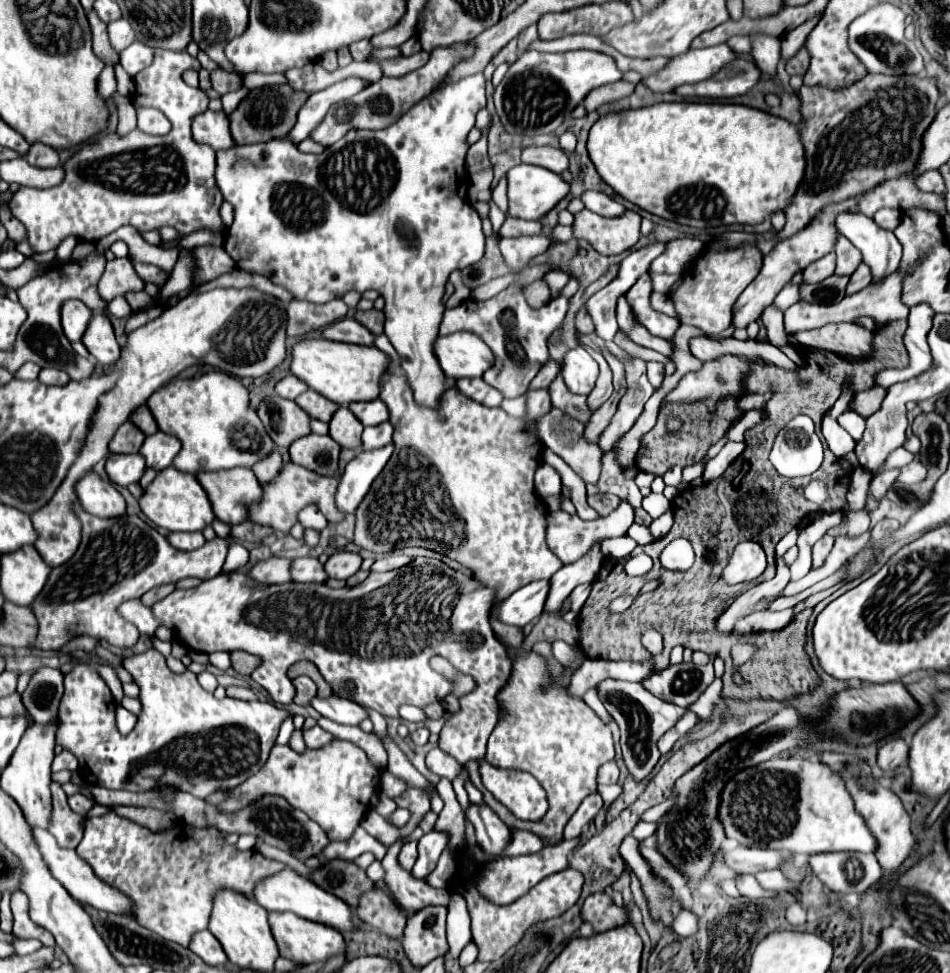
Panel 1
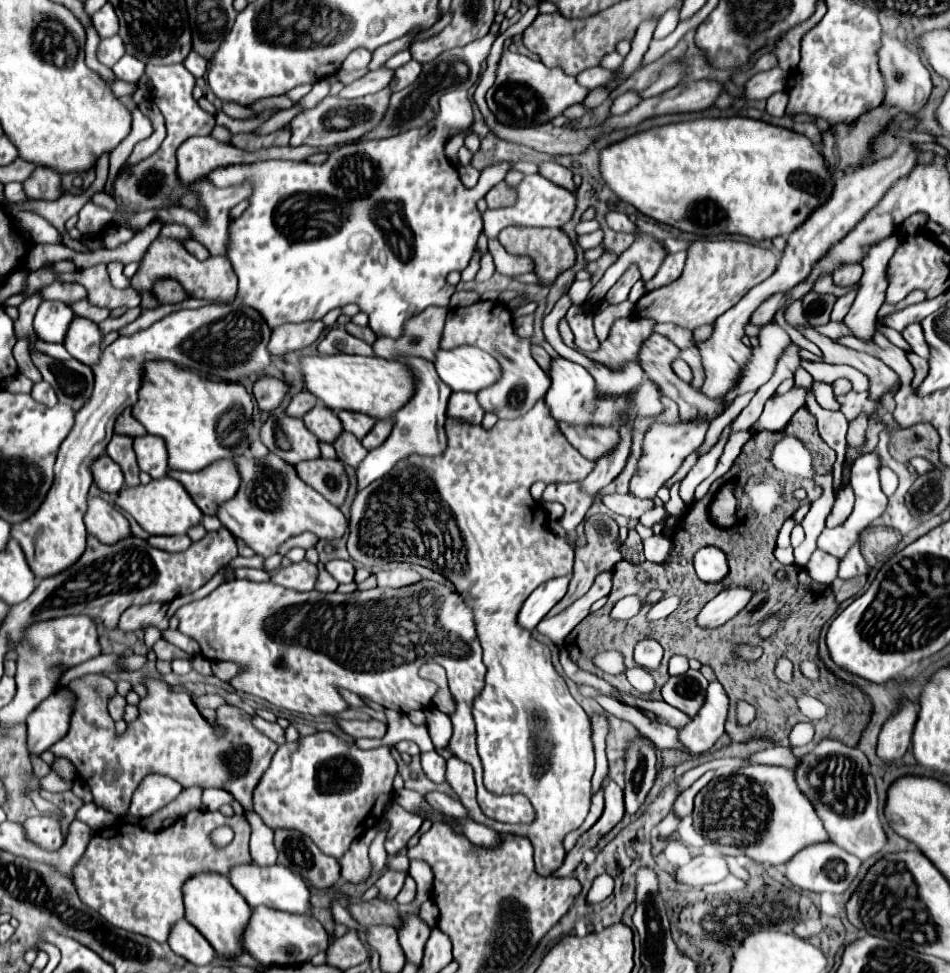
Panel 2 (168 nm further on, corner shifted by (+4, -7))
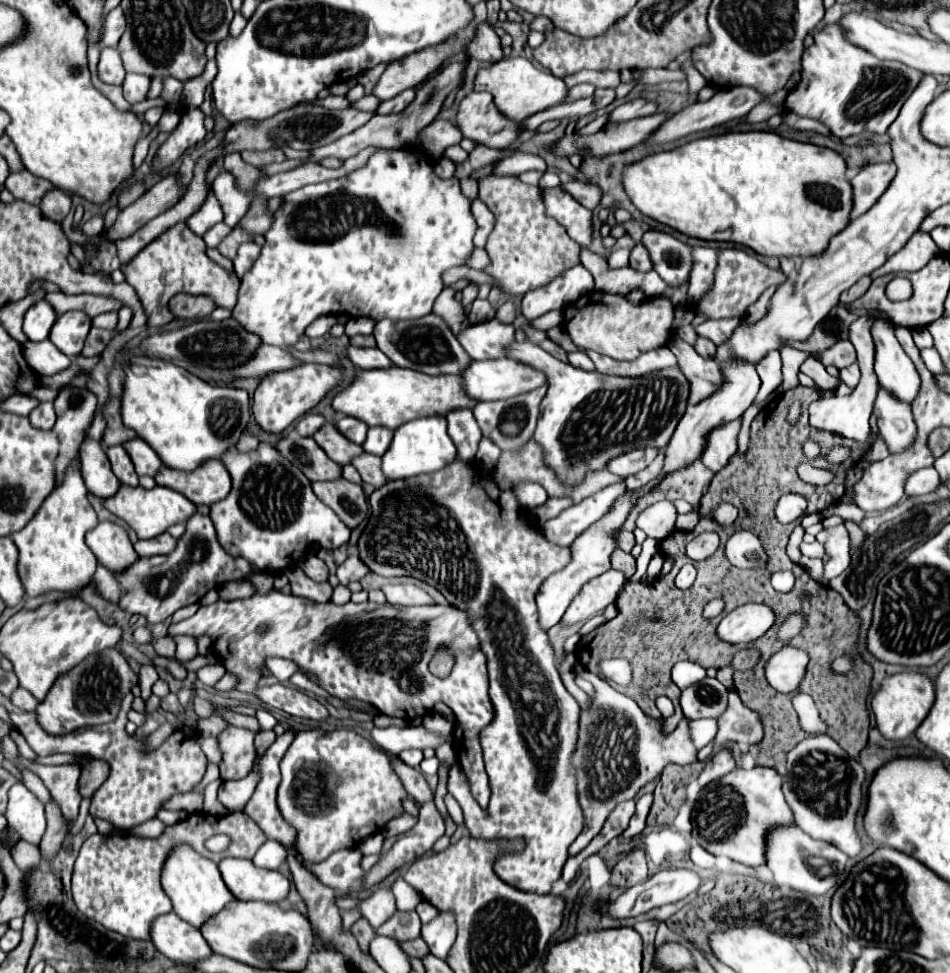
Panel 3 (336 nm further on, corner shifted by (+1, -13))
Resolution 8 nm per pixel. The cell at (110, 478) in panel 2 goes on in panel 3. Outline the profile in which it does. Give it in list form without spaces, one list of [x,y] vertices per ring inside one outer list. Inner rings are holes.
[[[86,438],[80,446],[80,462],[82,462],[82,480],[86,482],[88,492],[98,498],[110,498],[118,492],[120,482],[114,478],[110,470],[110,462],[100,442]]]

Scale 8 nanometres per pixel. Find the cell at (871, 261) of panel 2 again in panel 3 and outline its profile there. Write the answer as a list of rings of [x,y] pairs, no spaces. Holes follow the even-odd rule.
[[[878,318],[872,322],[874,342],[876,342],[876,362],[874,370],[882,390],[894,398],[912,404],[920,390],[920,374],[912,360],[902,350],[894,336],[894,326]]]

